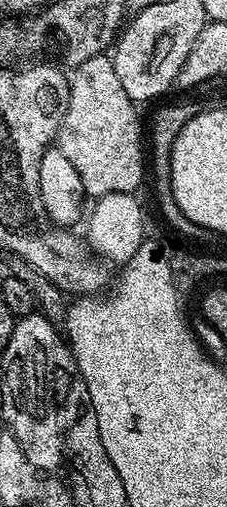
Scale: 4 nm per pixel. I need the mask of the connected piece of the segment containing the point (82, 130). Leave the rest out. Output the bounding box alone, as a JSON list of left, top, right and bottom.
[55,54,147,200]

